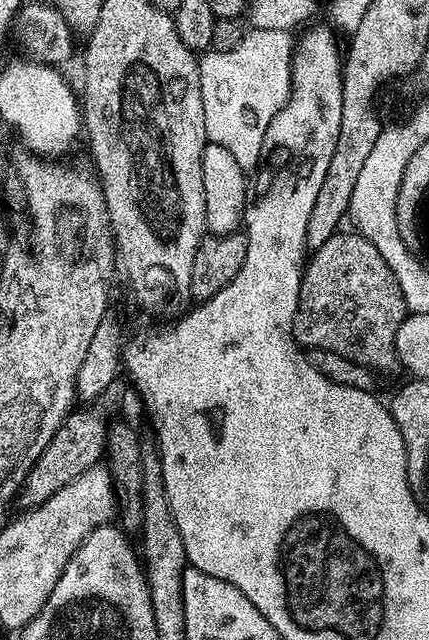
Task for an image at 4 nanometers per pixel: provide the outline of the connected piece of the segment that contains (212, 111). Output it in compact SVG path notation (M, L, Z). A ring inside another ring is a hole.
M249 29L230 52L209 49L199 55L206 136L209 142L226 148L245 172L259 167L266 128L270 128L270 120L287 104L292 92L292 37L286 30Z

